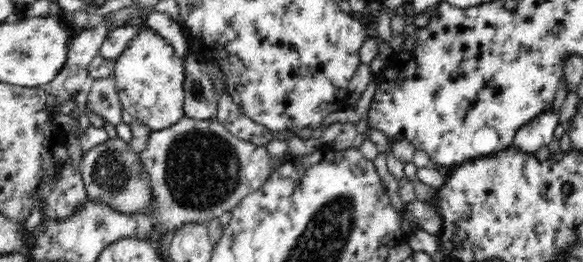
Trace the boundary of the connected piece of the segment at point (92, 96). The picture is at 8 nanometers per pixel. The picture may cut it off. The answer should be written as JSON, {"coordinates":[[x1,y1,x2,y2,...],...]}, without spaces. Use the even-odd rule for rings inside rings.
{"coordinates":[[113,77,89,81,87,88,89,93,86,101,86,114,88,112,98,114,114,126,123,122,123,106,119,101]]}

